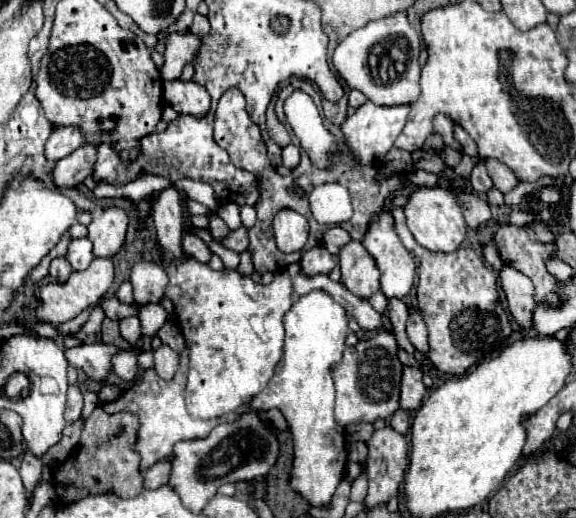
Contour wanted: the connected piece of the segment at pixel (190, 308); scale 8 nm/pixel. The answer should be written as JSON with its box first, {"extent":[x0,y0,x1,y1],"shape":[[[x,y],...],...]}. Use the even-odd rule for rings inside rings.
{"extent":[151,186,293,420],"shape":[[[173,186],[165,188],[155,198],[151,216],[159,244],[165,248],[161,264],[169,272],[167,298],[175,304],[175,322],[189,346],[187,410],[199,420],[209,420],[239,410],[245,400],[257,396],[271,380],[283,356],[283,316],[293,306],[293,284],[285,270],[277,272],[275,280],[265,286],[239,276],[235,270],[215,272],[193,258],[185,260],[181,252],[183,224],[179,202],[181,194]]]}

